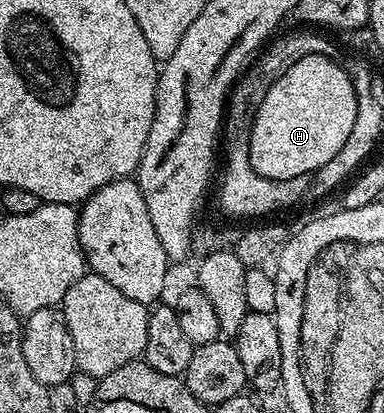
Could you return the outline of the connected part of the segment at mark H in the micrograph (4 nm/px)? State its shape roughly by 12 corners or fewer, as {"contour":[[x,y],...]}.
{"contour":[[303,57],[249,130],[255,173],[311,176],[357,117],[348,70]]}

